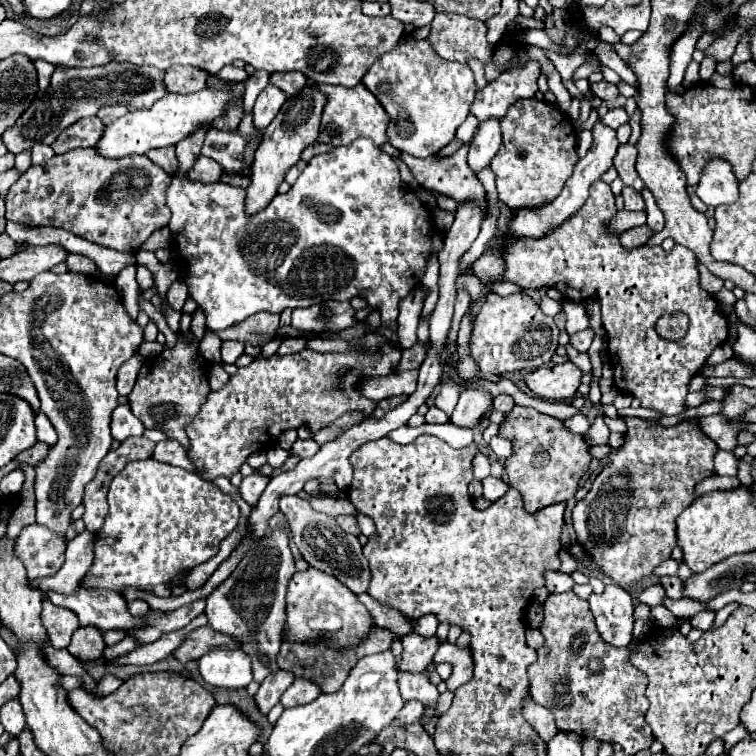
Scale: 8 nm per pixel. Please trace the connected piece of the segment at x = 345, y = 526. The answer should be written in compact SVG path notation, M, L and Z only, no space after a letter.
M342 515L342 517L338 517L338 523L340 523L342 531L360 537L360 527L358 527L358 521L354 515Z

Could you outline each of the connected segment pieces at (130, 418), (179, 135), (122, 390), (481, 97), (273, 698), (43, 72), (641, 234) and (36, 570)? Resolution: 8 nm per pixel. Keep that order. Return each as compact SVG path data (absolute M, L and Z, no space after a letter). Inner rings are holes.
M118 405L112 411L112 423L110 423L110 431L112 437L116 441L124 441L132 435L142 435L144 433L144 425L140 423L140 419L136 419L130 411L128 405Z
M234 83L230 91L216 91L216 89L202 89L192 95L166 95L156 101L150 109L130 111L124 117L116 119L116 123L106 125L104 135L94 145L96 153L108 159L120 159L126 155L142 155L156 147L170 147L178 141L186 139L196 131L200 125L210 125L212 119L222 117L226 103L232 99L240 99L244 95L244 83Z
M134 355L126 363L122 363L122 367L118 369L118 375L116 375L116 391L118 391L118 395L128 395L132 391L142 363L144 363L142 355Z
M528 61L522 67L514 67L500 73L500 79L494 79L490 85L476 93L470 113L478 119L478 123L484 123L492 117L502 119L510 105L536 95L538 77L540 65L536 61Z
M278 671L276 675L270 675L268 679L264 679L258 693L254 695L254 701L256 701L258 709L260 709L260 713L268 715L270 709L280 701L280 695L286 691L286 687L292 681L294 681L294 677L288 675L288 671Z
M32 59L32 63L34 63L36 73L38 73L38 87L40 89L46 89L48 87L48 81L50 81L50 77L52 77L52 73L54 73L56 67L52 63L44 61L44 59Z
M642 225L642 227L634 227L632 231L626 231L626 235L620 235L620 243L626 249L636 249L636 247L644 245L652 235L654 235L654 231L648 225Z
M28 525L16 541L16 555L22 559L30 579L56 575L64 563L66 535L54 533L44 525Z

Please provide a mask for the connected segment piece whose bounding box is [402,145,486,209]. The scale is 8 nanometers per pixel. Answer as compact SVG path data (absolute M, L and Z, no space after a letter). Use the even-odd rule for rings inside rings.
M462 145L452 157L446 159L436 159L436 157L416 159L412 155L402 153L402 161L408 165L408 169L422 187L448 195L458 203L464 203L464 199L476 199L480 201L482 209L486 209L484 187L472 175L472 169L466 163L466 155L468 155L468 145Z

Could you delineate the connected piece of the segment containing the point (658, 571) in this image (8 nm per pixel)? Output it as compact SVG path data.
M668 559L662 562L655 570L654 575L656 576L664 576L664 575L676 575L678 568L682 562Z

